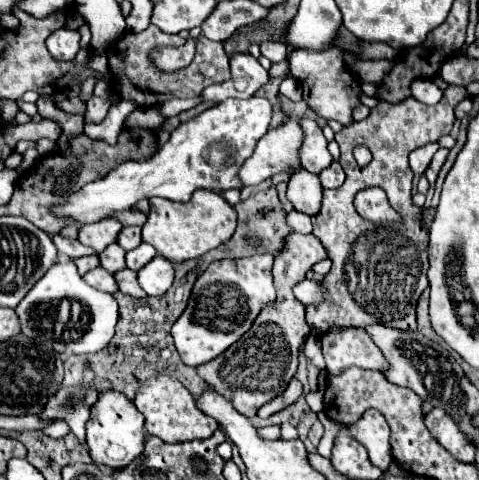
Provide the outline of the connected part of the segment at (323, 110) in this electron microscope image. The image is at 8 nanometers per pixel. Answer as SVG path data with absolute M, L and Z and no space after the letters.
M292 50L290 52L290 74L300 80L302 90L304 90L304 100L314 112L326 120L338 120L342 126L350 126L354 122L352 110L360 106L360 82L358 78L350 72L350 68L340 60L340 50L322 50L322 52L312 52L312 50Z

